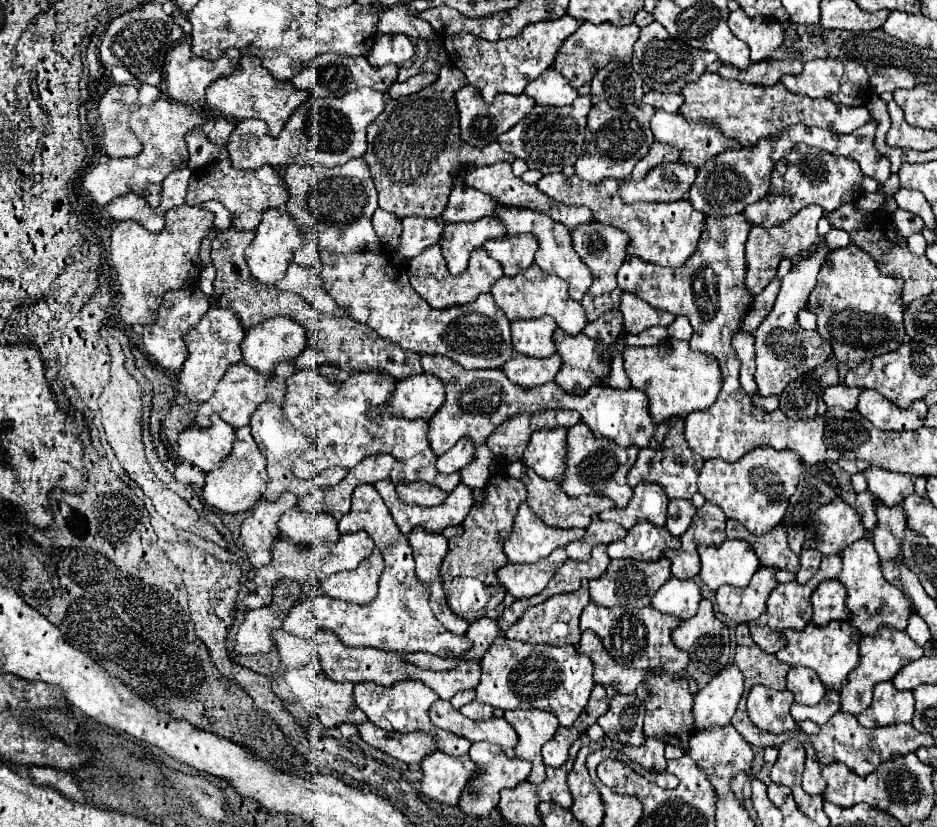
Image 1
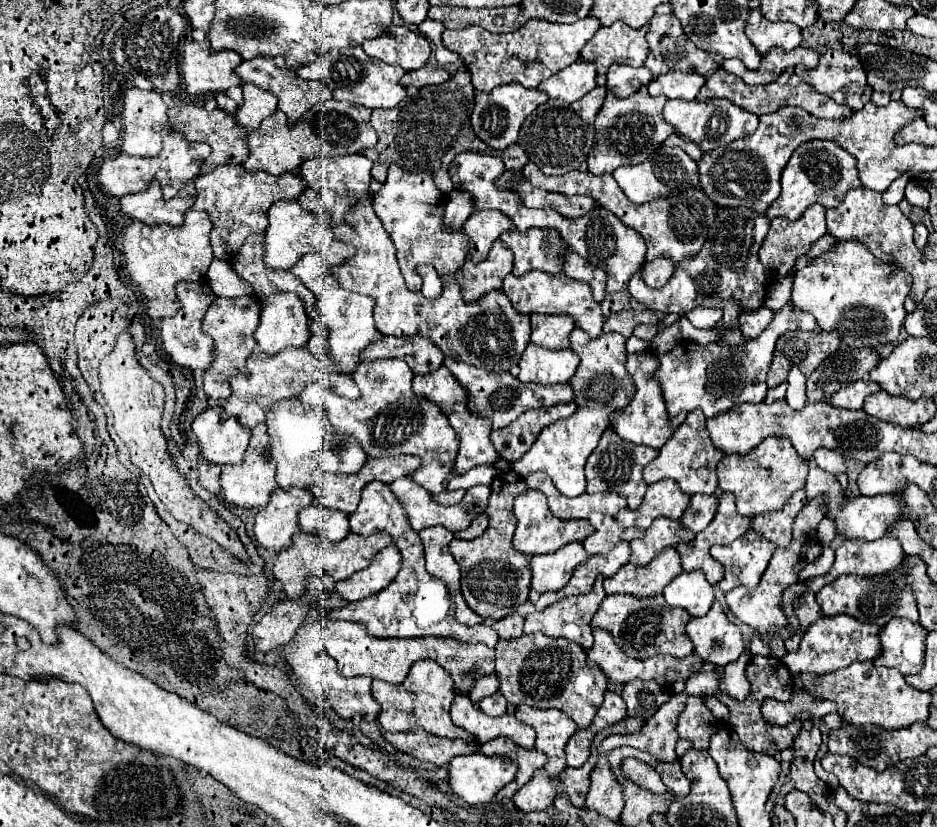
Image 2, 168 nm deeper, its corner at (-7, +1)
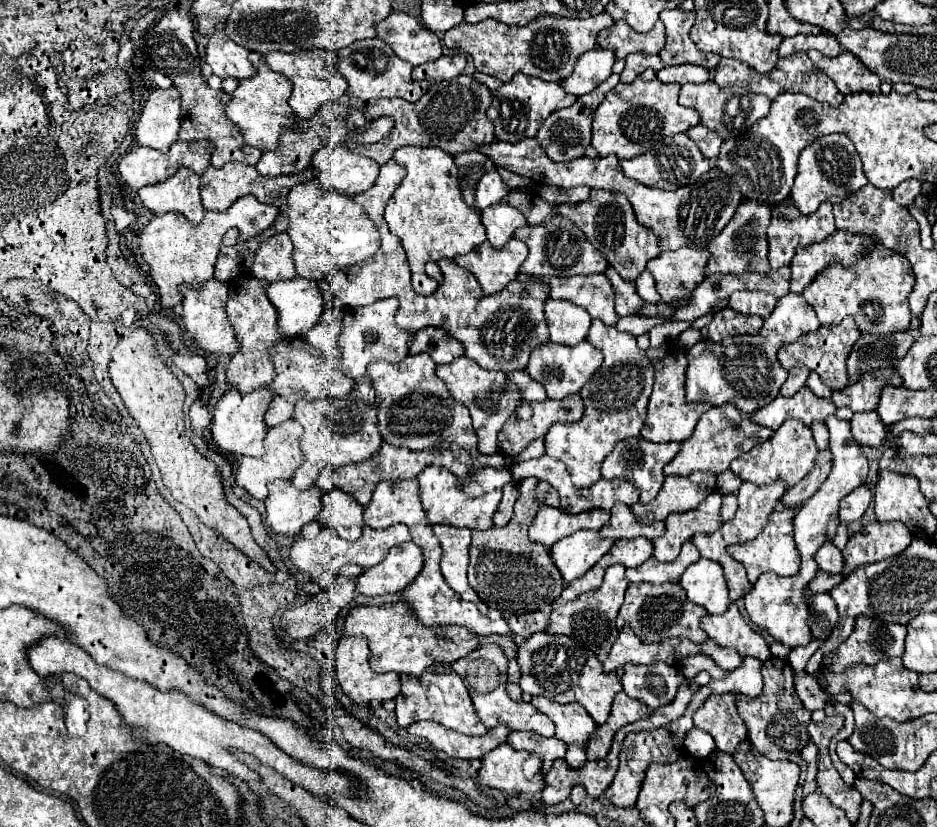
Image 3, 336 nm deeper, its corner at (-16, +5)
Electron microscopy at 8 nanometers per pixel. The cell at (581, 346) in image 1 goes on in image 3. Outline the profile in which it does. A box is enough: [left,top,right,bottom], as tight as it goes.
[546,320,654,488]

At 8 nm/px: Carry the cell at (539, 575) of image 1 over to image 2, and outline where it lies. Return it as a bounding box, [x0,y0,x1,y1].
[531,542,589,592]

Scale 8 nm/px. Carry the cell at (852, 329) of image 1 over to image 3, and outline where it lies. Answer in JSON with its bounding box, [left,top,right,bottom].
[802,246,914,334]

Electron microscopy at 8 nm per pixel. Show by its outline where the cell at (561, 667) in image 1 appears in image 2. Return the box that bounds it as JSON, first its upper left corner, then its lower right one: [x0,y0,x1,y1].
[495,634,607,728]

